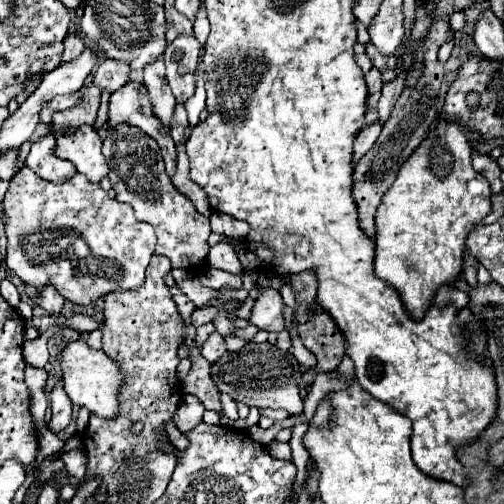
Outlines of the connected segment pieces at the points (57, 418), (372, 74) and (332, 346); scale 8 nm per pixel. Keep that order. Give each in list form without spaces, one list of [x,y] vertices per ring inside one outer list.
[[[62,384],[54,386],[52,390],[52,402],[50,402],[50,408],[52,408],[52,420],[48,424],[48,428],[54,432],[54,434],[60,434],[72,420],[72,402],[70,398],[66,396]]]
[[[372,68],[368,74],[366,74],[366,84],[368,84],[368,108],[374,108],[378,104],[378,98],[380,98],[380,90],[382,90],[382,74]]]
[[[322,310],[306,324],[298,326],[302,344],[316,356],[318,372],[336,370],[344,356],[344,338],[332,318]]]

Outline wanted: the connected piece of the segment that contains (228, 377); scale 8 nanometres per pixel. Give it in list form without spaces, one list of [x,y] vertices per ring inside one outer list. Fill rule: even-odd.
[[[248,342],[238,352],[226,352],[212,364],[212,380],[220,392],[230,394],[236,402],[256,408],[282,408],[296,416],[302,412],[304,404],[300,398],[300,388],[296,384],[300,364],[290,352],[284,352],[268,342],[254,344]]]

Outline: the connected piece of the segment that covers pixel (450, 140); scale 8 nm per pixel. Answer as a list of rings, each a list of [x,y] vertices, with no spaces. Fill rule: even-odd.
[[[442,120],[398,170],[394,184],[388,188],[376,210],[376,276],[390,282],[400,292],[404,306],[416,320],[424,316],[442,284],[454,284],[462,270],[468,232],[478,220],[490,214],[490,184],[472,168],[470,154],[472,146],[468,144],[462,126],[456,120]]]

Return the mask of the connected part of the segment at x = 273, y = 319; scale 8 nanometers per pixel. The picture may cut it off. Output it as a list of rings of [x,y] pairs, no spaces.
[[[256,284],[258,288],[258,298],[252,306],[252,314],[250,314],[250,324],[254,324],[260,330],[268,330],[268,332],[282,332],[286,322],[282,318],[282,308],[284,302],[280,298],[280,292],[274,288],[264,288],[260,284]]]

